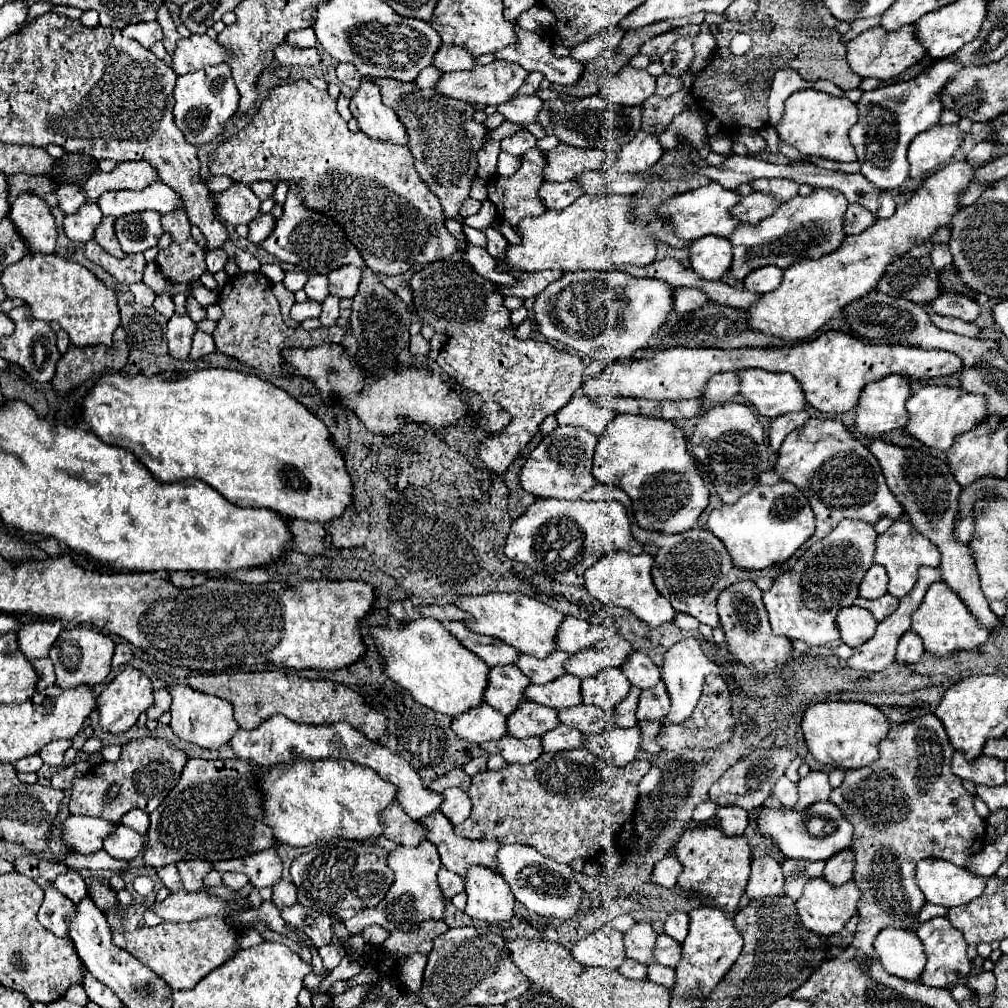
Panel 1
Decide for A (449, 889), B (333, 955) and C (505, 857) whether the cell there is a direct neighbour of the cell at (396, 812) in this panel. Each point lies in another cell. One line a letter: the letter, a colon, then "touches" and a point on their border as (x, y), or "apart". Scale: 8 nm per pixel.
A: apart
B: apart
C: apart

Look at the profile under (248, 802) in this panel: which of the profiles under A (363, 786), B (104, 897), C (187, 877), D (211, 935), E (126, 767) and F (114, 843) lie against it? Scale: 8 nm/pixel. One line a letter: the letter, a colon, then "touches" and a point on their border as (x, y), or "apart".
A: touches (264, 808)
B: apart
C: touches (194, 859)
D: apart
E: touches (172, 789)
F: touches (145, 844)

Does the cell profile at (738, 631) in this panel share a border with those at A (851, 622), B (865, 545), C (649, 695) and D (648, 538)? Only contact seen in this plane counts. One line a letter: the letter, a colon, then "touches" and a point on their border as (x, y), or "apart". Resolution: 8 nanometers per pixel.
A: apart
B: touches (769, 622)
C: apart
D: touches (717, 598)

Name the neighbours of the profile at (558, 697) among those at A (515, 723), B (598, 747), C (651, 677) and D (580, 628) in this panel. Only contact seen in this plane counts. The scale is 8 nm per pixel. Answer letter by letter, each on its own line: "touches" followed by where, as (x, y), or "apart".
A: touches (540, 704)
B: apart
C: apart
D: apart

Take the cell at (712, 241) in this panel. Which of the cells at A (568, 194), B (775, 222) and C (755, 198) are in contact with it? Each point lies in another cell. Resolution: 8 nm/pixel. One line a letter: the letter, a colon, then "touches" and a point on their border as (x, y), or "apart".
A: apart
B: touches (732, 254)
C: apart

